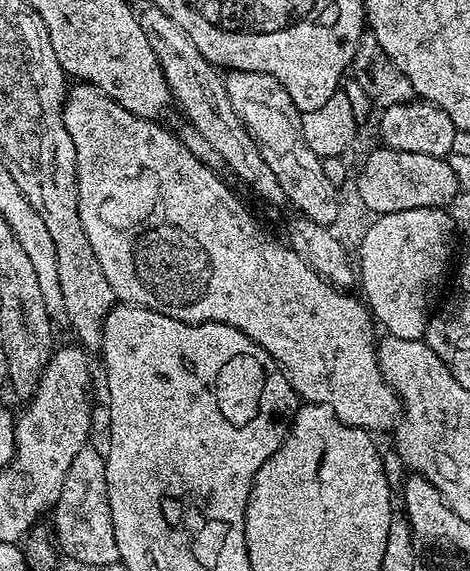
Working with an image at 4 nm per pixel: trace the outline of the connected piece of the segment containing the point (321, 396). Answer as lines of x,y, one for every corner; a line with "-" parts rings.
74,82
68,88
63,109
63,121
67,133
71,133
71,141
75,141
77,154
77,192
79,193
79,221
83,221
83,233
87,233
87,241
91,241
91,249
95,249
95,257
99,257
99,266
103,268
103,277
107,277
107,285
111,285
114,296
120,302
134,303
137,307
146,307
155,313
163,313
167,317
175,317
175,321
184,323
222,323
239,329
257,347
264,349
271,358
281,366
281,371
289,378
293,391
306,403
322,403
331,409
343,421
352,427
361,427
370,433
377,431
392,432
396,428
403,412
401,401
396,391
385,382
377,364
377,339
373,335
375,320
366,304
356,294
338,291
307,261
303,261
293,252
292,247
284,242
276,243
261,232
252,213
245,208
245,203
237,199
237,195
224,182
222,176
205,168
195,155
177,139
172,130
160,127
160,122
152,119
141,119
135,113
123,109
123,105
107,97
98,87
90,83

